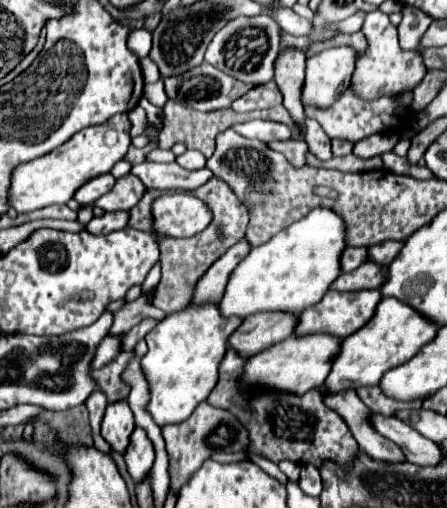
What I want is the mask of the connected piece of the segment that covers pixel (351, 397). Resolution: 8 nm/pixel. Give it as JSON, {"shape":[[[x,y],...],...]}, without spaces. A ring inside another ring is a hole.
{"shape":[[[353,389],[341,391],[335,395],[327,395],[325,405],[339,413],[345,423],[349,425],[353,437],[357,439],[361,451],[369,455],[371,459],[379,459],[385,463],[403,463],[405,455],[395,443],[389,443],[389,439],[381,439],[381,435],[371,425],[371,411],[357,399],[357,393]]]}

